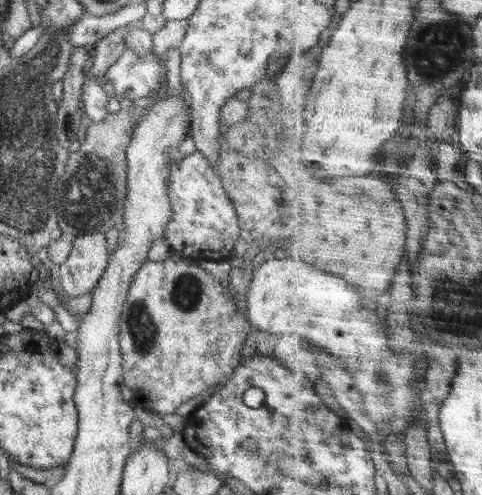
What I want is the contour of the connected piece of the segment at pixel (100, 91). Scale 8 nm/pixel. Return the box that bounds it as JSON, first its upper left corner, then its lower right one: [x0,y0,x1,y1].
[81,68,110,123]

